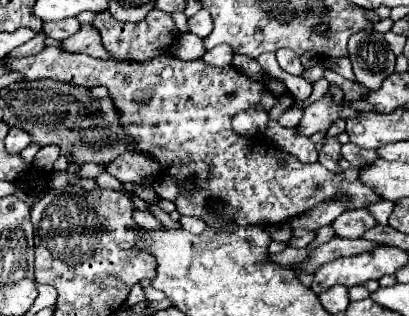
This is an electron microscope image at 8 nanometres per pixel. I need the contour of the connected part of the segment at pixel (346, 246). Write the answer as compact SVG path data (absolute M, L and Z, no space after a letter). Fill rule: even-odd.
M332 238L330 242L322 244L320 248L316 248L314 256L308 262L308 272L314 272L318 266L340 258L340 256L356 256L360 252L372 252L372 248L376 246L386 246L386 244L372 244L372 240L366 238L356 238L356 240L348 240L348 238Z

